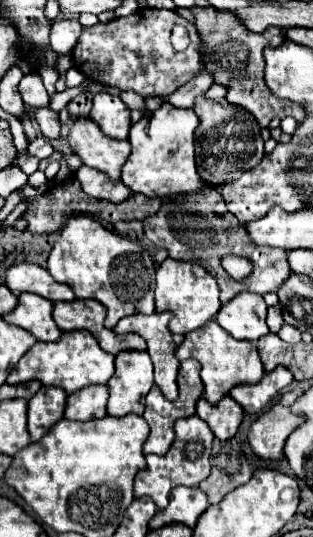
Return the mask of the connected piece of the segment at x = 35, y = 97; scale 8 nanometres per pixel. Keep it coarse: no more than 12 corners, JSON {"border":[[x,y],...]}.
{"border":[[38,72],[18,88],[26,106],[48,106],[50,96]]}

